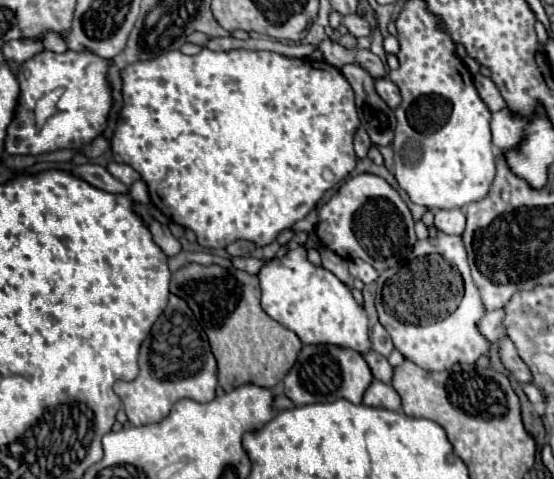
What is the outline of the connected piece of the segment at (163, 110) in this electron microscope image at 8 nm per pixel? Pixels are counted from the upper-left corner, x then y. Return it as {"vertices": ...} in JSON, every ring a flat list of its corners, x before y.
{"vertices":[[202,49,198,55,168,51,162,53,160,57,128,65,122,73,122,79,124,79,124,87,122,87,124,109,120,111,120,121,112,137,114,161,126,163,132,169,136,169,148,185,152,203,174,223,192,229,202,247,220,249,238,239,252,241,256,247,270,245,280,235,280,231,290,229,296,221,304,219,322,199,322,195,330,187,340,183,356,167,352,139,354,139,354,131,360,125,360,119,354,105,354,93,346,77,328,63,312,63,310,59,288,59,272,51,246,51,246,49,234,49,226,53]]}

